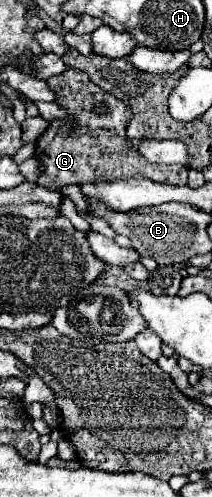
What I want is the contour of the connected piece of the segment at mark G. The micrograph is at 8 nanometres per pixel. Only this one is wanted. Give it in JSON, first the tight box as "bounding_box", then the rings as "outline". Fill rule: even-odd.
{"bounding_box":[36,69,188,189],"outline":[[[68,69],[64,75],[54,75],[48,79],[48,87],[56,93],[56,103],[68,111],[68,119],[54,119],[50,127],[44,131],[44,135],[36,143],[36,159],[44,167],[38,175],[38,183],[48,189],[58,189],[66,185],[92,183],[99,177],[112,179],[120,173],[144,173],[156,171],[158,181],[162,183],[178,183],[186,185],[188,169],[174,165],[152,165],[143,156],[138,155],[128,143],[126,143],[126,121],[130,117],[130,107],[126,107],[122,101],[114,99],[112,95],[100,91],[90,80],[84,71]],[[104,101],[108,107],[108,113],[96,115],[94,103]]]}

